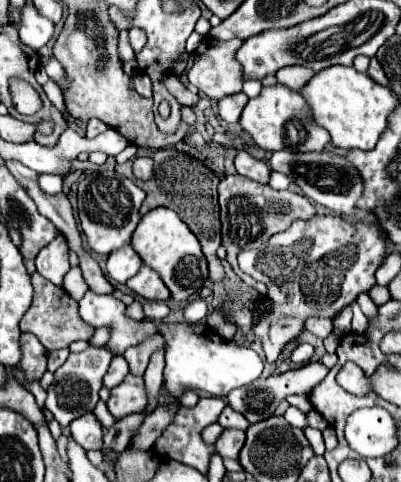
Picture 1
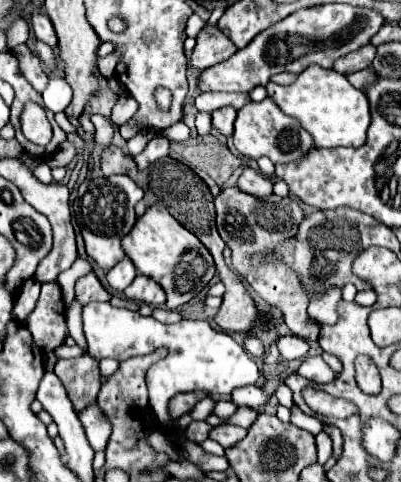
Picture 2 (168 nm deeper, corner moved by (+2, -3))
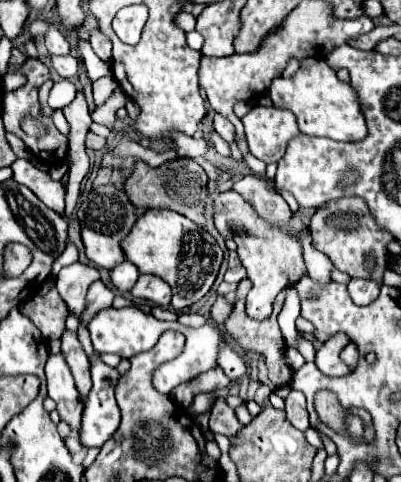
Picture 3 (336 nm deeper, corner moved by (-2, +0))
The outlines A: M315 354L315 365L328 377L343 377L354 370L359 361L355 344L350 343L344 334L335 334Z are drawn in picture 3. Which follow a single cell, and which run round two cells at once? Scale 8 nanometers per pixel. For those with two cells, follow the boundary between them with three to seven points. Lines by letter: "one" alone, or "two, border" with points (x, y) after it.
A: two, border (349, 341), (339, 352), (340, 359), (349, 370)

